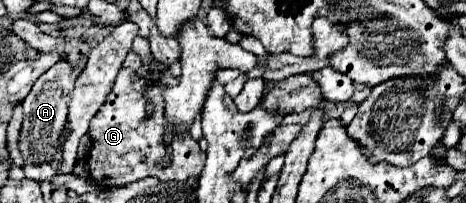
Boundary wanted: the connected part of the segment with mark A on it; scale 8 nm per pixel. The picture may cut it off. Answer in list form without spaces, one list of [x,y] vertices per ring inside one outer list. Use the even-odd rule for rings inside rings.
[[[68,60],[58,62],[56,66],[52,66],[50,70],[46,70],[34,84],[34,88],[30,90],[30,94],[26,96],[26,100],[22,102],[24,106],[24,122],[22,122],[22,132],[20,132],[20,150],[24,156],[24,174],[30,180],[42,182],[42,180],[52,180],[54,178],[54,170],[50,166],[52,158],[56,156],[56,146],[58,146],[58,138],[64,130],[66,124],[66,116],[68,116],[68,102],[72,98],[72,90],[74,90],[74,82],[80,76],[80,72],[84,70],[86,64],[82,66],[74,66]]]

